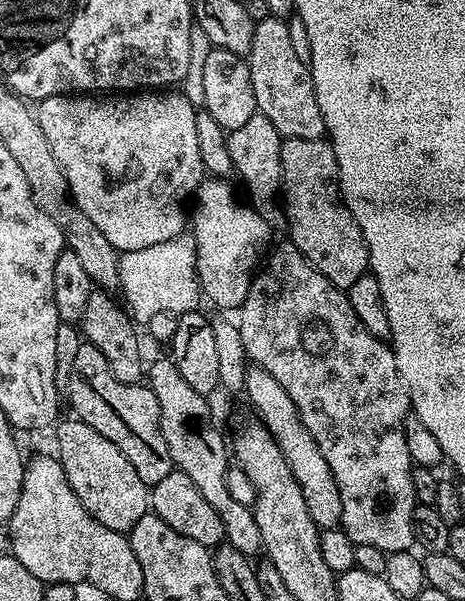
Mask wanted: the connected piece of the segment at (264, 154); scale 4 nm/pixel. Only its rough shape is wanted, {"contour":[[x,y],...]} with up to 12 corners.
{"contour":[[254,114],[229,132],[233,174],[271,229],[286,226],[282,135]]}

